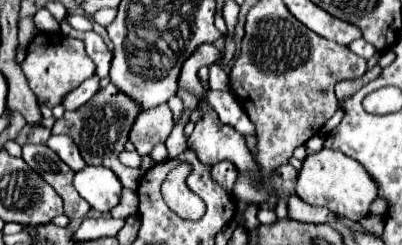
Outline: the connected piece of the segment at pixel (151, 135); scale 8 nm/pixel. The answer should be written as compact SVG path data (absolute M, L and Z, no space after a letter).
M168 104L144 110L140 112L140 118L136 118L132 130L130 130L130 142L136 146L138 154L150 152L156 144L166 142L168 134L172 132L172 112Z

